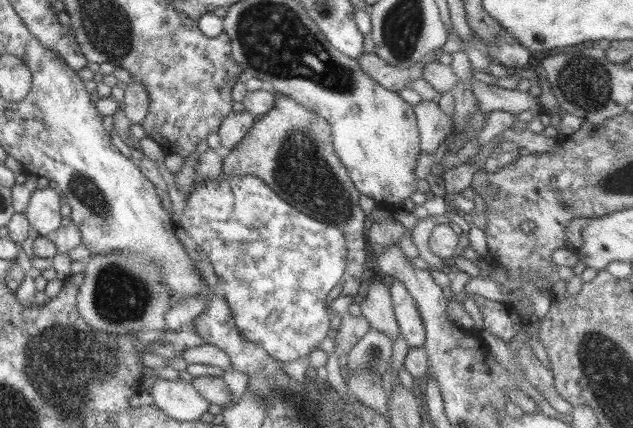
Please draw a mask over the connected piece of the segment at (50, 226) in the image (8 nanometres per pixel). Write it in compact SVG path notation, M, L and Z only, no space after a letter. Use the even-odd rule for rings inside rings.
M47 186L34 191L30 196L29 203L23 211L25 220L28 222L30 229L34 231L33 236L46 237L48 234L54 233L54 230L60 227L60 220L62 217L59 214L59 209L62 203L63 201L56 189Z

